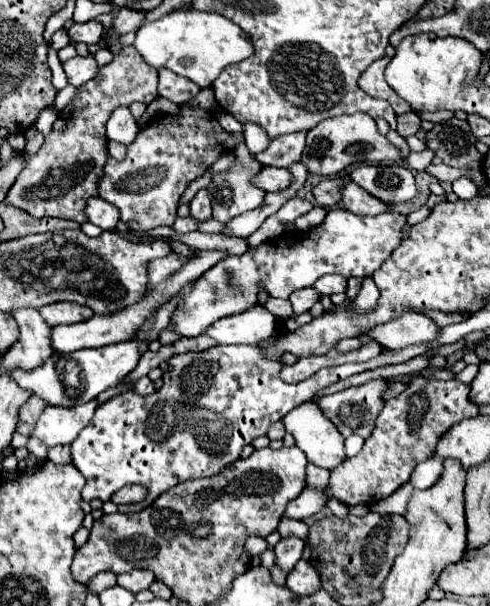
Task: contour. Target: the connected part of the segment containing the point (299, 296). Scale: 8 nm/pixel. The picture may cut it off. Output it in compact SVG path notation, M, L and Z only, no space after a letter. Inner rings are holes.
M306 287L306 289L294 291L294 295L290 295L290 301L292 301L292 307L294 307L294 313L296 315L310 311L310 307L318 299L320 299L320 295L318 295L318 291L314 291L314 287Z

